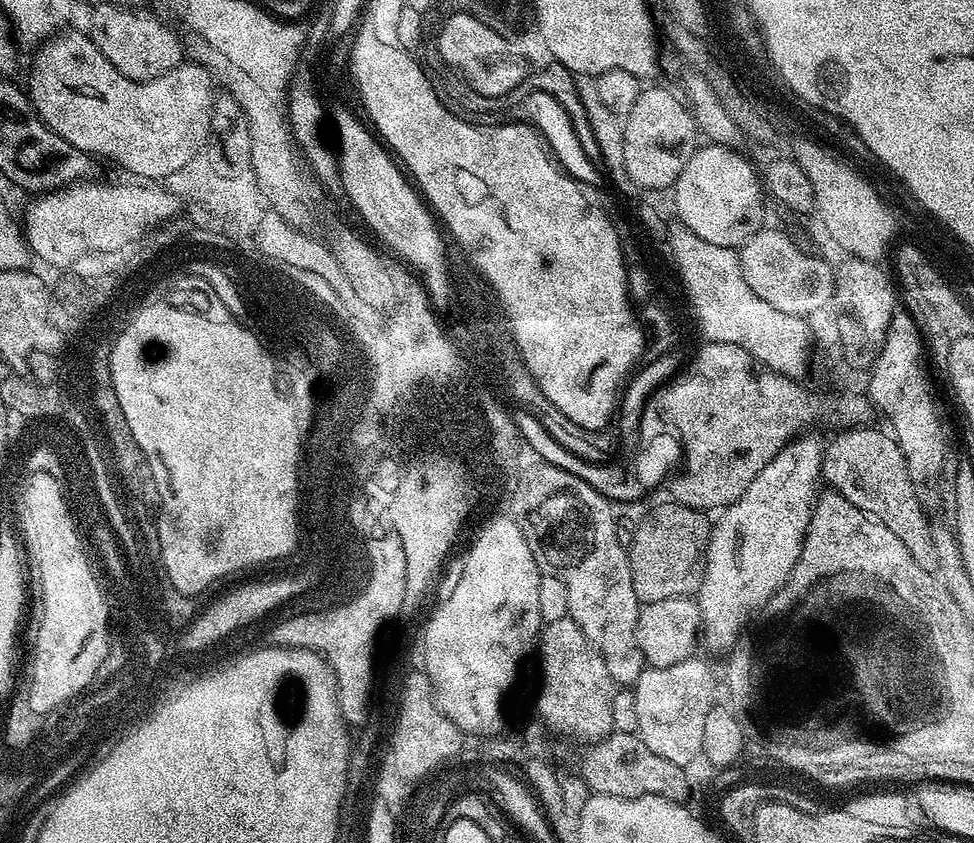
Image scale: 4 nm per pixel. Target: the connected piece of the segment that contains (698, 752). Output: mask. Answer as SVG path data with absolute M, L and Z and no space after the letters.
M699 658L683 660L665 668L645 667L636 679L636 728L640 740L661 758L675 764L691 766L702 756L702 733L706 727L706 714L718 697L715 671L711 671Z

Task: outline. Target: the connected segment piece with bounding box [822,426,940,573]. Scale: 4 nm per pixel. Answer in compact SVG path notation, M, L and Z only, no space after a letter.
M852 426L841 431L844 432L841 436L827 441L822 465L823 483L894 530L894 535L902 538L906 550L910 550L914 562L918 562L922 570L935 573L940 558L936 538L931 536L930 522L914 492L902 450L887 431L879 432L872 427Z

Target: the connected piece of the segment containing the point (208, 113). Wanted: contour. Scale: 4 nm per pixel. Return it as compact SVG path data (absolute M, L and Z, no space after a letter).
M64 30L45 40L39 45L36 61L32 64L32 77L26 83L26 91L32 101L32 106L40 115L40 120L50 130L54 130L54 134L58 134L62 138L66 138L66 142L70 142L70 146L74 146L78 150L87 152L93 158L101 156L104 160L109 160L112 164L117 164L120 168L125 168L129 172L129 177L139 178L144 182L160 182L167 176L172 178L180 165L191 165L197 159L195 157L204 148L204 143L208 140L208 135L212 132L212 84L214 88L214 77L207 68L203 68L201 64L195 62L181 62L175 68L167 71L164 75L154 78L153 80L131 80L122 74L118 74L118 70L114 70L114 66L106 58L106 54L102 54L102 50L98 50L98 46L92 41L91 35L75 30Z

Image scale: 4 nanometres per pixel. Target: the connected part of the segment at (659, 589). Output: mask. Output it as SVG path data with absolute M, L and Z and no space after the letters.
M667 503L658 505L644 521L637 523L633 544L627 548L630 578L641 605L662 602L666 598L695 597L704 581L712 524L701 509Z

